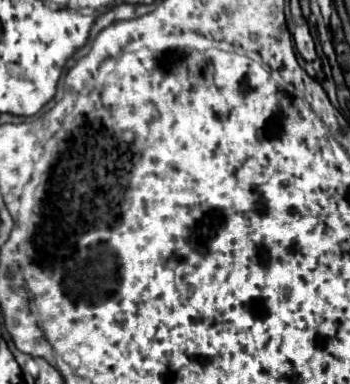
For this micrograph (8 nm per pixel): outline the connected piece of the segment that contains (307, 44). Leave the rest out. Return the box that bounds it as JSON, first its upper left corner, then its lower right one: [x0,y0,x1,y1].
[293,35,317,61]

